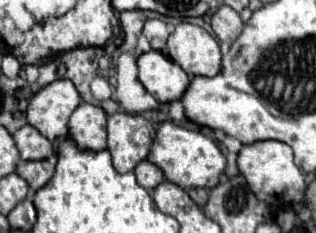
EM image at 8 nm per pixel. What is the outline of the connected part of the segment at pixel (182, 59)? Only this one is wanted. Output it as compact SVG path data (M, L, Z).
M181 21L167 40L169 56L189 76L215 76L221 71L222 56L231 44L222 43L215 32L210 34L195 24Z

